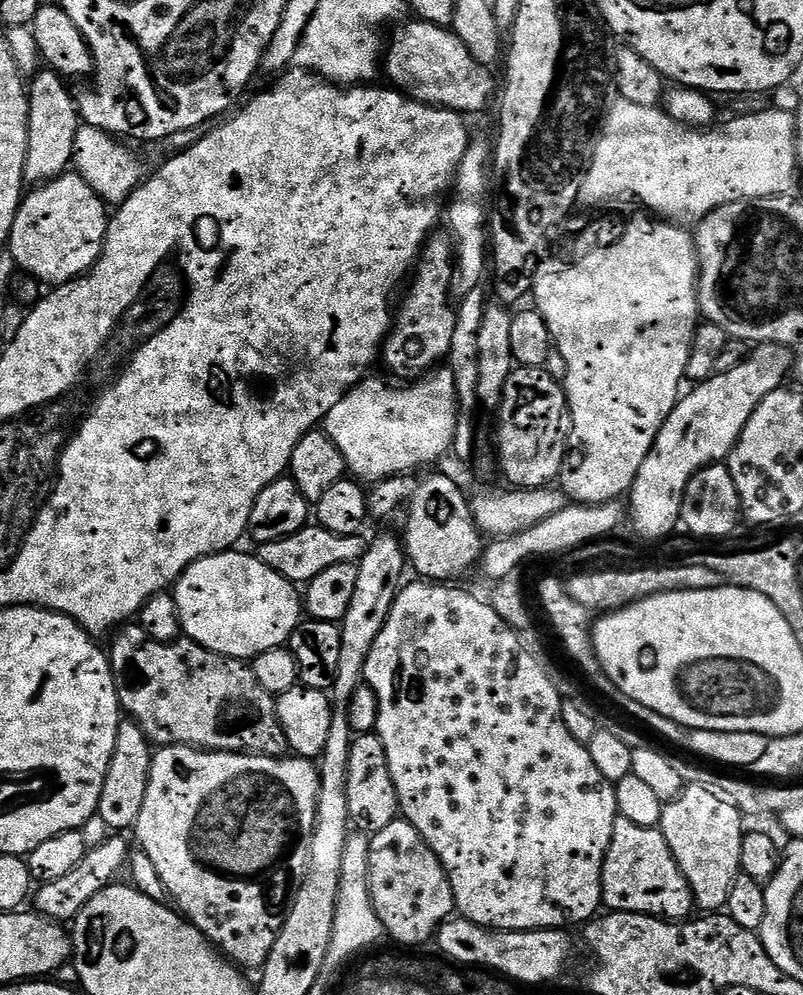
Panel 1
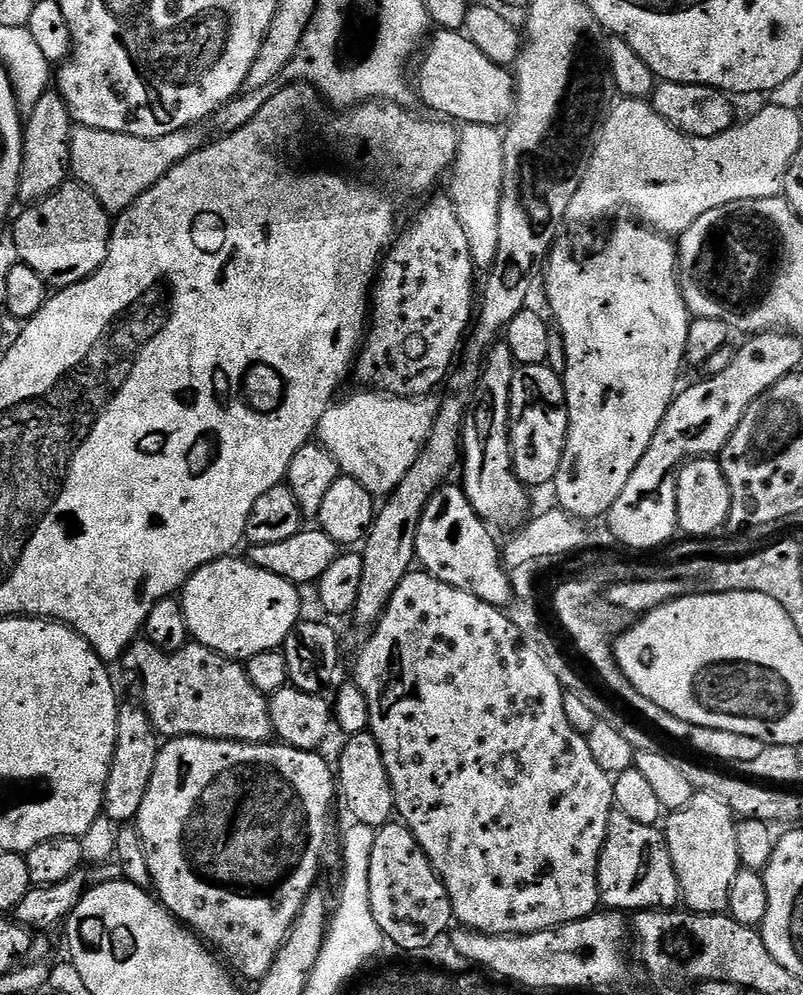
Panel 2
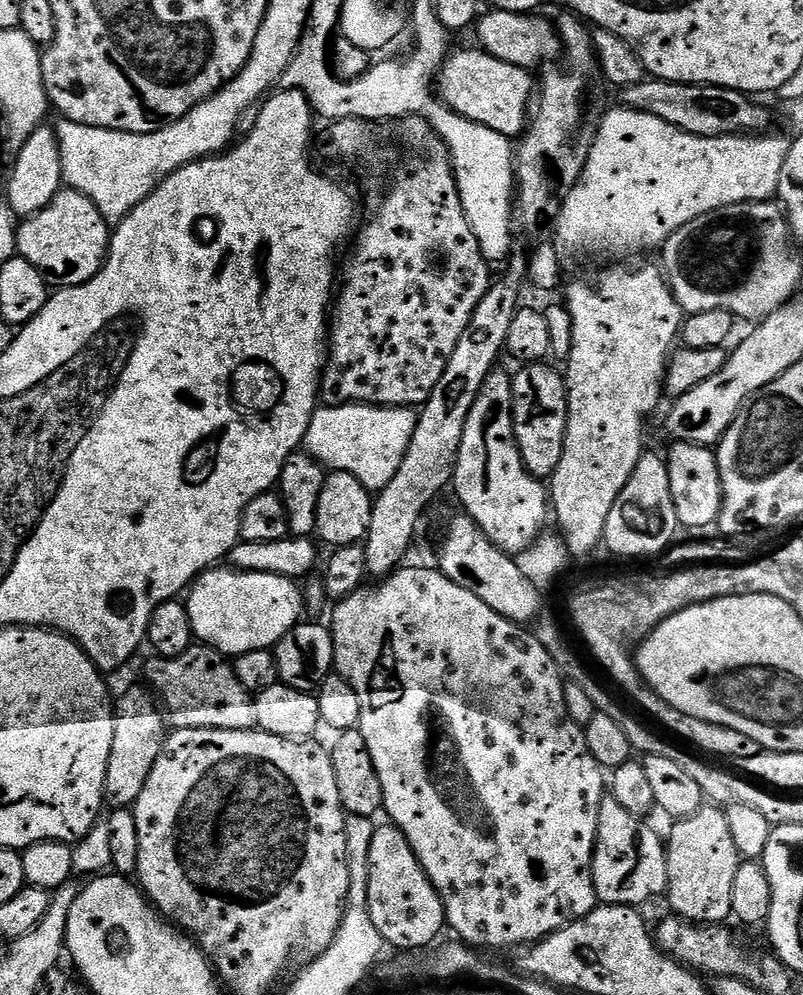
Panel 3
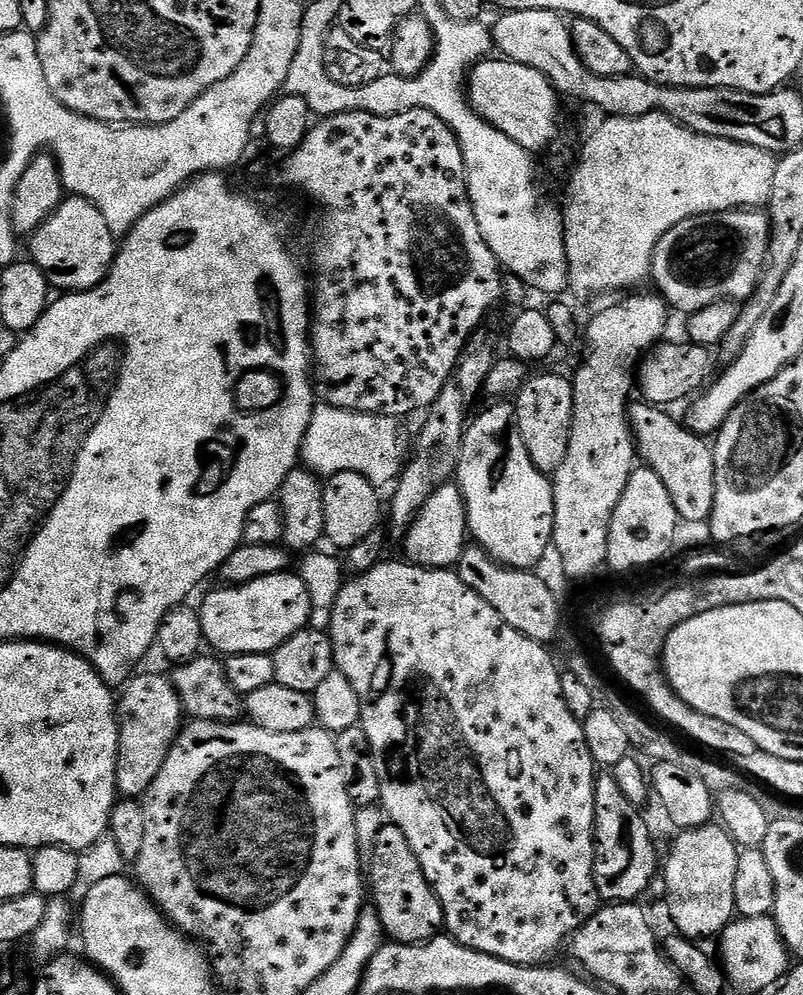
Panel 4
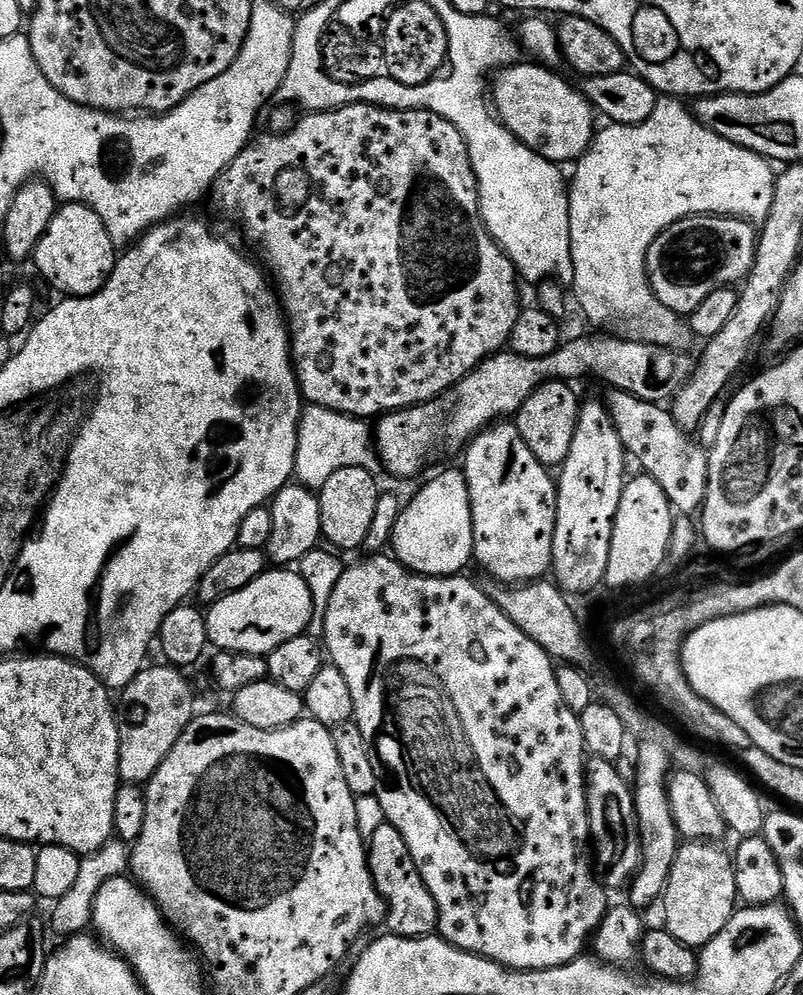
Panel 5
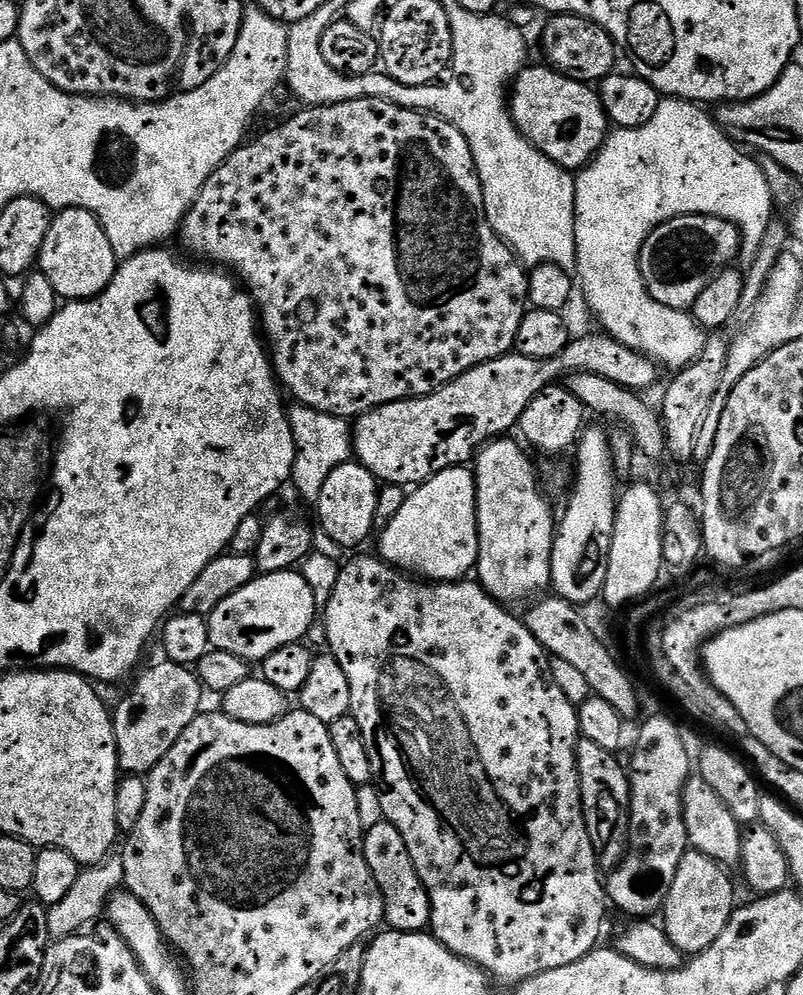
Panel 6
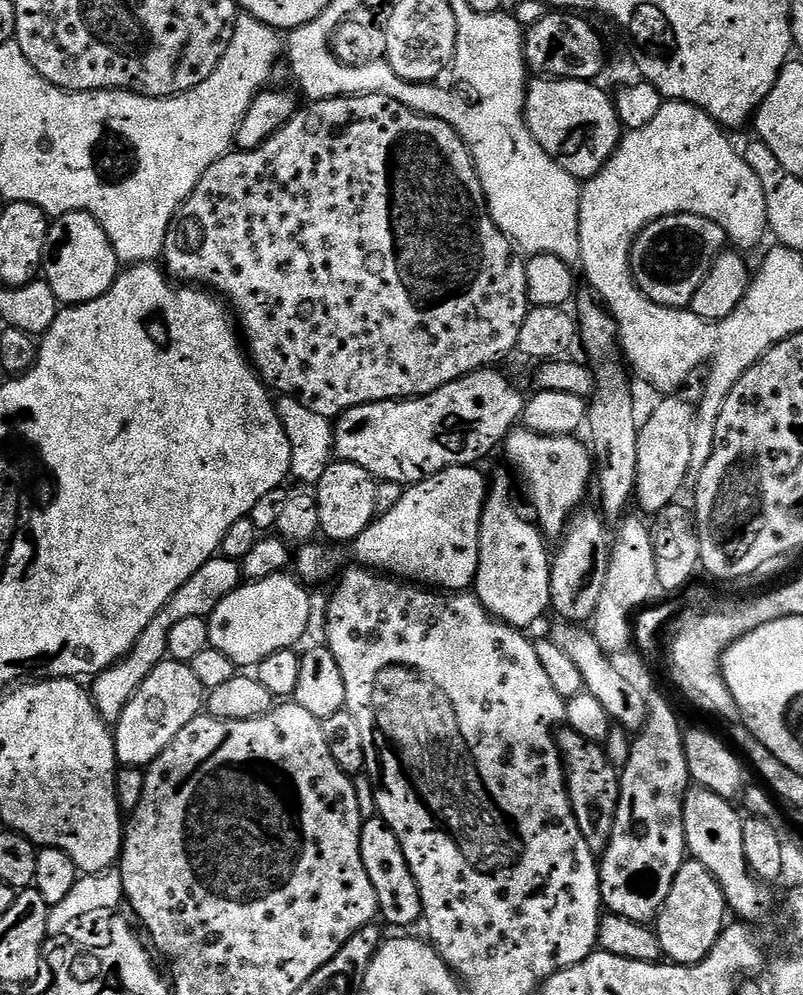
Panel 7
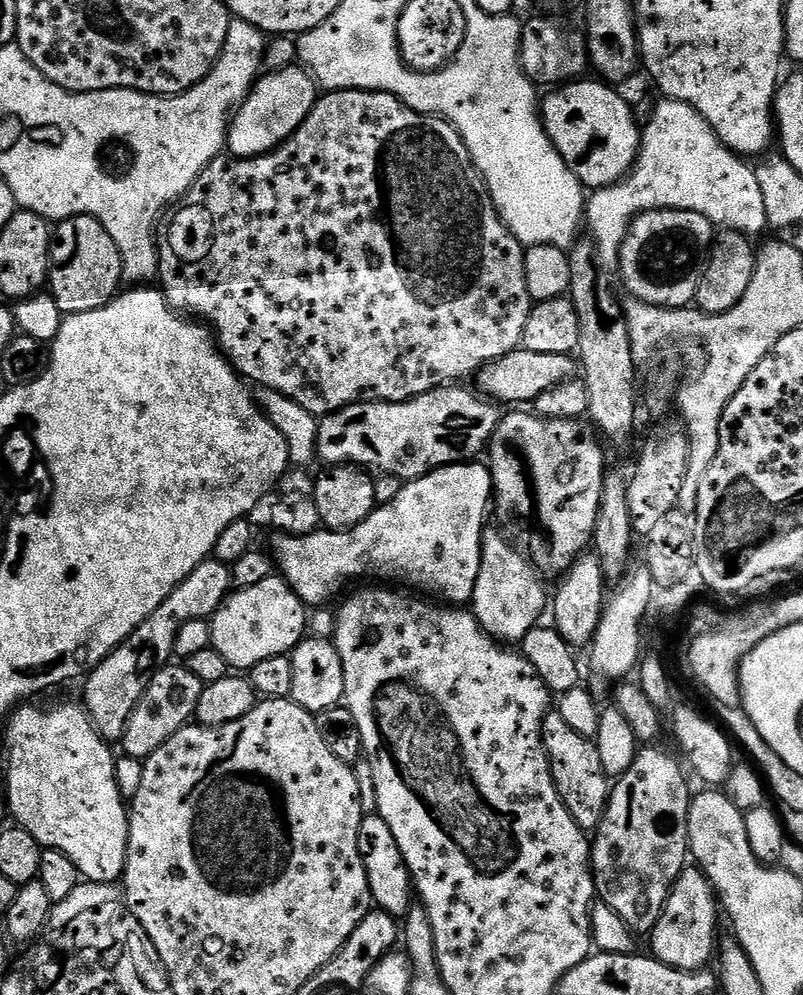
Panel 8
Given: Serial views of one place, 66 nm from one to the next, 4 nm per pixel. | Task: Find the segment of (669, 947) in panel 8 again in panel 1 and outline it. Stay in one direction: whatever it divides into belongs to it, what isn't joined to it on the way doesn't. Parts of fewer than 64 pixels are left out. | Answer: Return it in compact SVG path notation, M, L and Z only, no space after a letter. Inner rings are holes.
M697 784L687 785L677 800L669 800L664 805L659 830L688 883L695 907L701 913L716 914L728 907L730 890L736 877L741 875L742 842L746 835L744 824L745 817L730 806L730 802Z

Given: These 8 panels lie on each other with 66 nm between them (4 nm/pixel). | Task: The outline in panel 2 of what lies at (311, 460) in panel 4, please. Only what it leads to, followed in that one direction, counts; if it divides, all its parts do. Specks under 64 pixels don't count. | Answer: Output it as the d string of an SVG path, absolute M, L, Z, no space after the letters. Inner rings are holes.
M360 390L357 396L342 400L333 403L332 407L326 410L326 414L322 414L318 429L319 443L334 456L334 462L338 462L343 475L354 478L354 482L362 485L373 497L387 498L396 489L398 482L406 478L406 470L414 466L424 443L430 438L430 430L440 409L439 399L422 396L407 400L401 396L386 396L383 392Z

